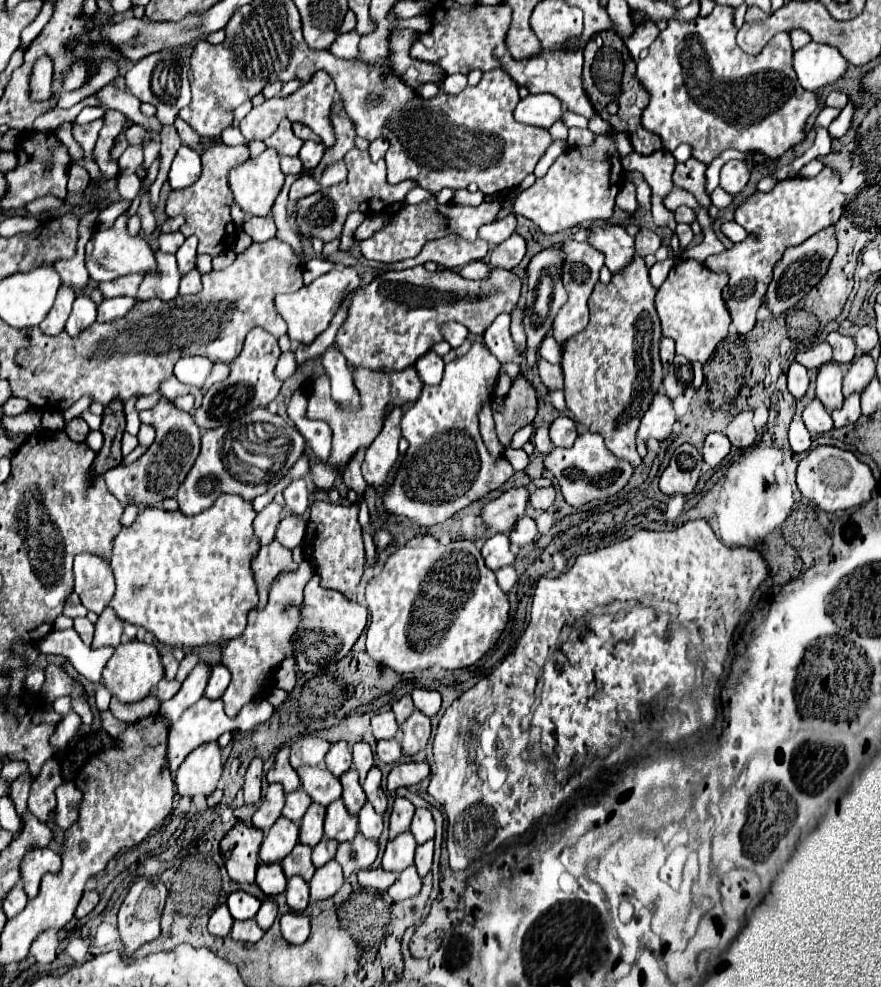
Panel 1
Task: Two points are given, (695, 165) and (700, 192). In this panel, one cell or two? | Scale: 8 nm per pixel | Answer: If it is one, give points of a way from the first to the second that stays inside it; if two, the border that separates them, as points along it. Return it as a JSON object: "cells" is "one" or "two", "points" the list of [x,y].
{"cells":"one","points":[[698,179]]}

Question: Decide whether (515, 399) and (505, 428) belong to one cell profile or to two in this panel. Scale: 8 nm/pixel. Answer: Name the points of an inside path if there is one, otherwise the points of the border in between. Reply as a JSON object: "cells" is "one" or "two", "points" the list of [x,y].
{"cells":"one","points":[[509,414]]}

